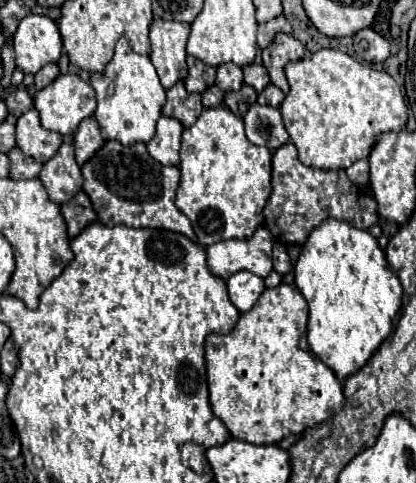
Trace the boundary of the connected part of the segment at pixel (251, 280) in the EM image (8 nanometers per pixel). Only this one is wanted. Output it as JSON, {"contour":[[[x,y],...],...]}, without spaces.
{"contour":[[[238,271],[226,281],[226,285],[228,285],[228,297],[240,313],[250,311],[264,291],[264,281],[250,271]]]}

